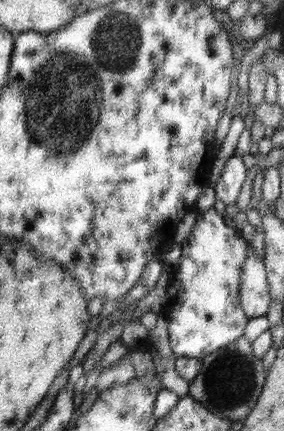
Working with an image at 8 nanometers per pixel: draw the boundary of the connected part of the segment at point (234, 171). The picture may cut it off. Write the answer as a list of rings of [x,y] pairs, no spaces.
[[[234,154],[226,161],[220,177],[214,184],[215,195],[225,205],[235,204],[244,182],[246,182],[246,166],[242,162],[242,157]]]

